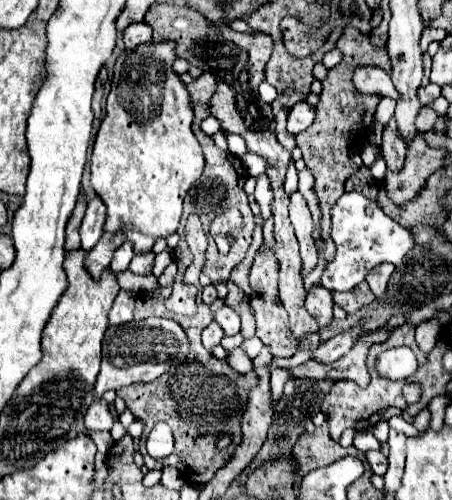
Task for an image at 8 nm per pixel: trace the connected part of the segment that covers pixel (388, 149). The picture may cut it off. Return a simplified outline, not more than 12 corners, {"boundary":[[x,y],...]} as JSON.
{"boundary":[[394,118],[384,128],[382,152],[390,170],[404,164],[406,140]]}

